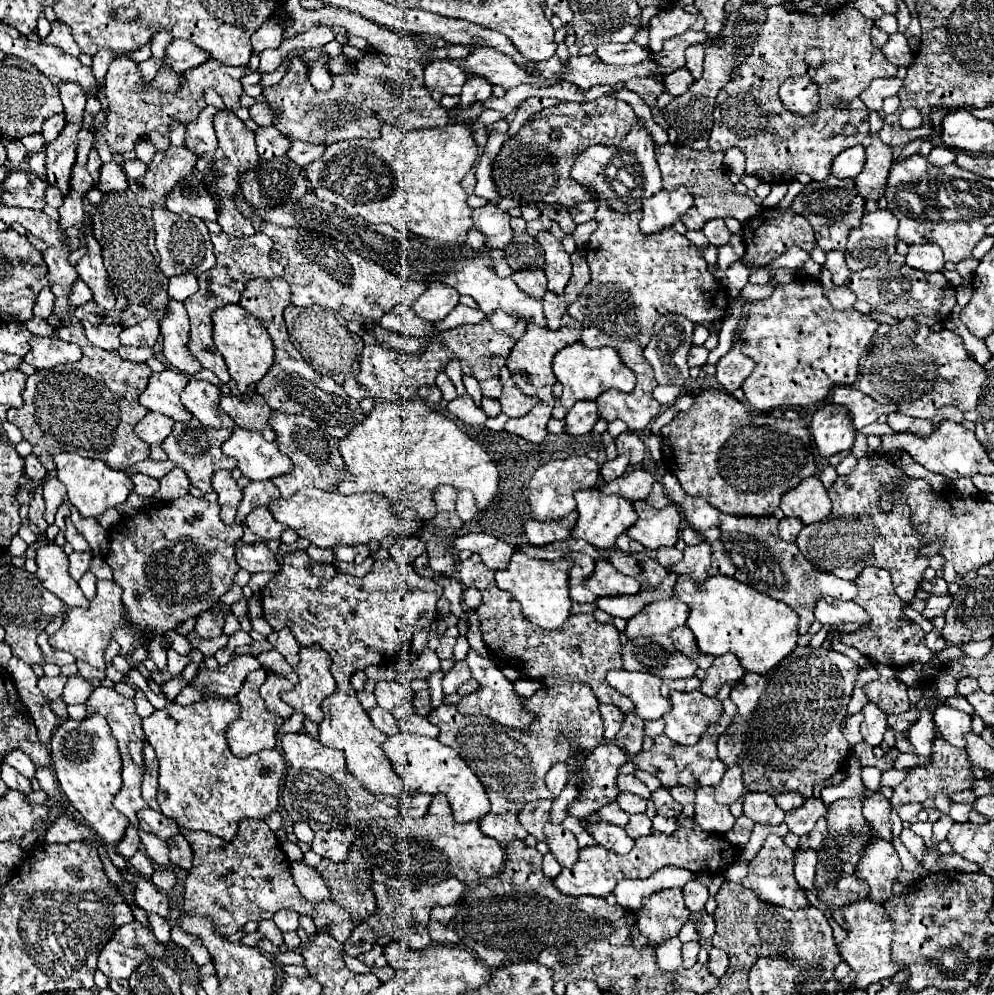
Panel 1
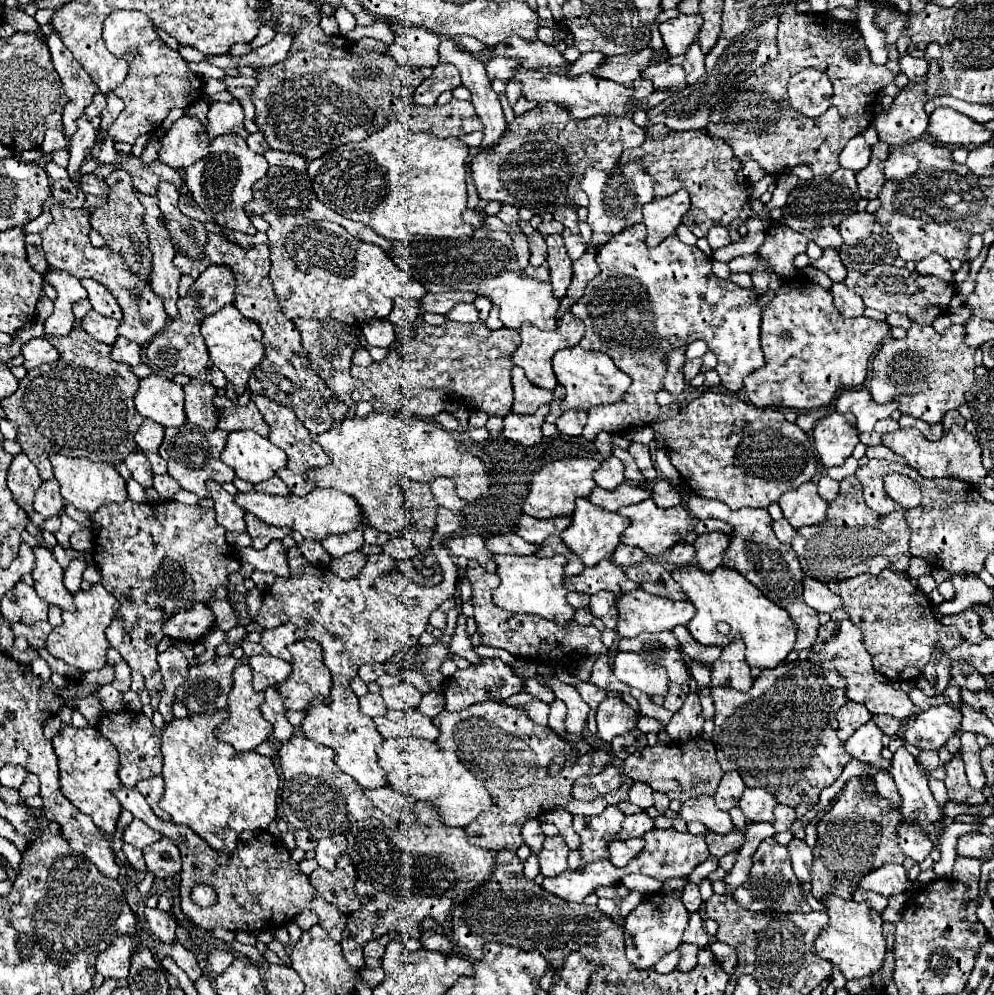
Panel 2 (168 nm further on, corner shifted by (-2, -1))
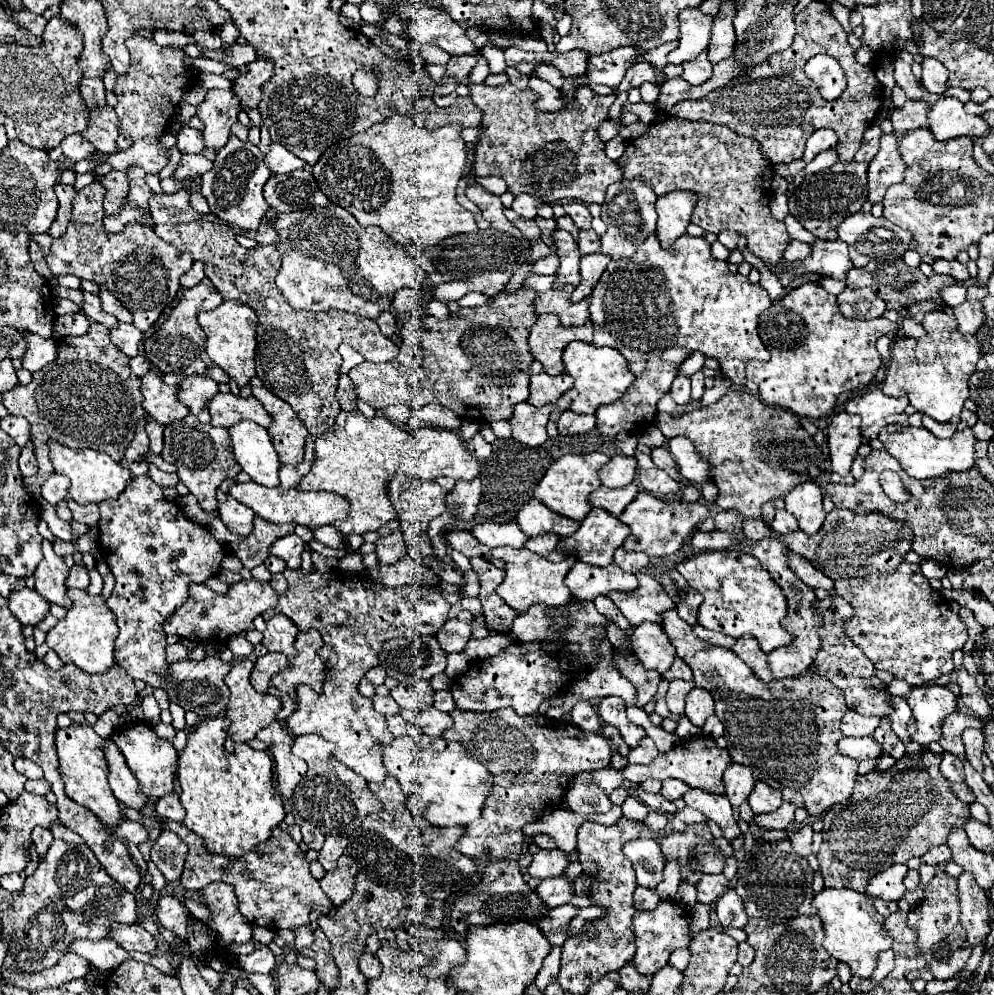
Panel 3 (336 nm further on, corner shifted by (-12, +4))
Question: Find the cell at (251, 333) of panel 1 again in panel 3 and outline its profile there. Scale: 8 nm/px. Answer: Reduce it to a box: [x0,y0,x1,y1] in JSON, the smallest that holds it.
[198,300,256,388]

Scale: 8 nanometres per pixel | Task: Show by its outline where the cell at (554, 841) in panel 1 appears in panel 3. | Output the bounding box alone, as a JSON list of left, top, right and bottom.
[528,848,570,880]

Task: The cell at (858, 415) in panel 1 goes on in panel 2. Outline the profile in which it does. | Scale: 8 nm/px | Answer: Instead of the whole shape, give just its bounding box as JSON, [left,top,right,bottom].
[836,389,898,431]

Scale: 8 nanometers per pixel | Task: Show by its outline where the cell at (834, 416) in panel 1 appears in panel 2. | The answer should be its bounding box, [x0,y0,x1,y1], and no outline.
[812,413,860,469]

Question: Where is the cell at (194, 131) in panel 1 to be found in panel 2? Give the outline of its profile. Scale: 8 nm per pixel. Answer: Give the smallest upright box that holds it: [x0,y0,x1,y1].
[208,97,244,137]

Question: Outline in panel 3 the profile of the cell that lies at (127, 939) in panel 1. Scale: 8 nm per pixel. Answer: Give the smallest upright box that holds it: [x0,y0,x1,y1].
[72,938,132,970]

